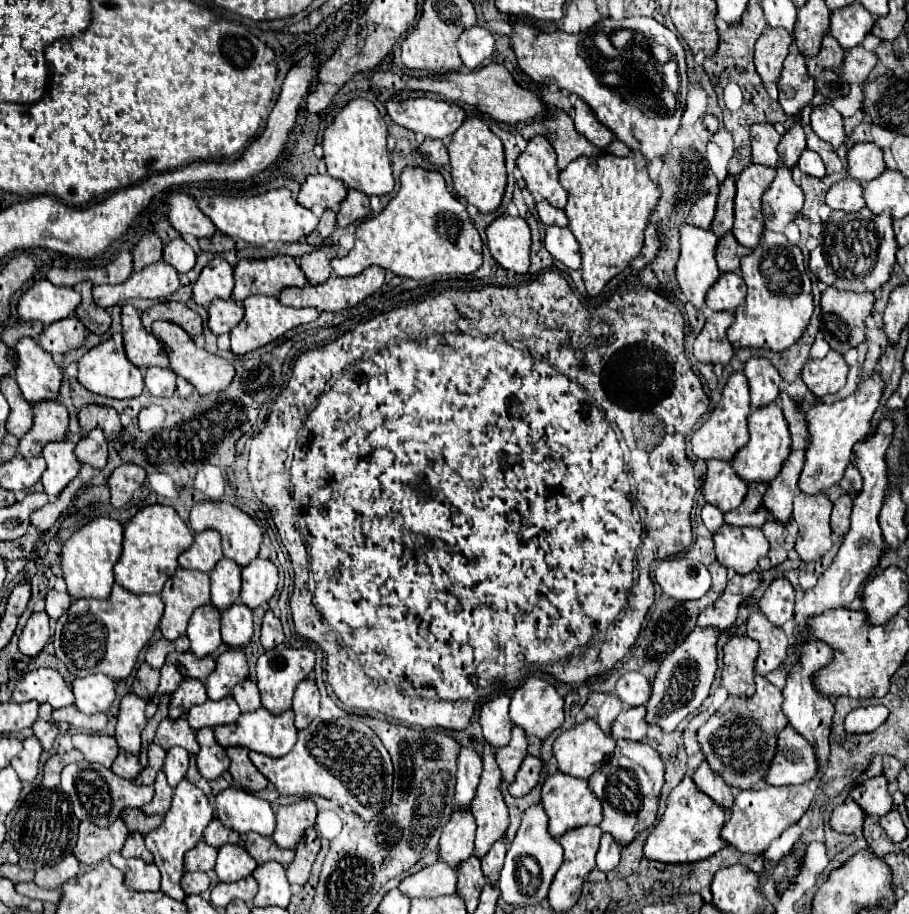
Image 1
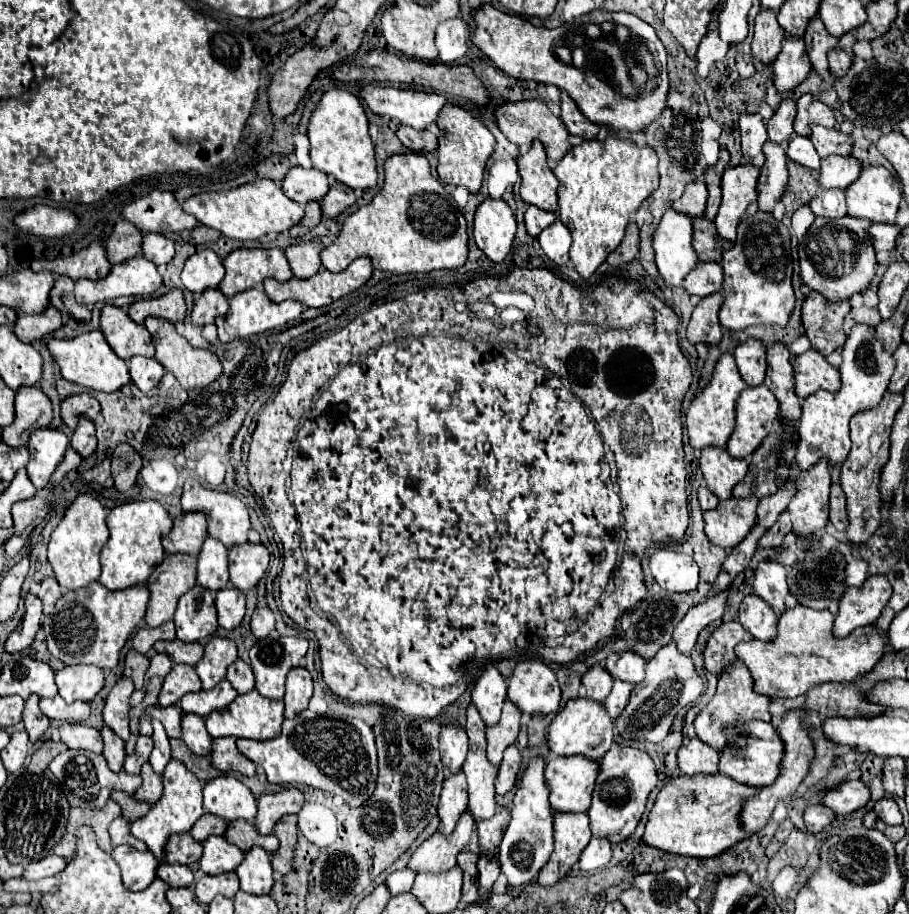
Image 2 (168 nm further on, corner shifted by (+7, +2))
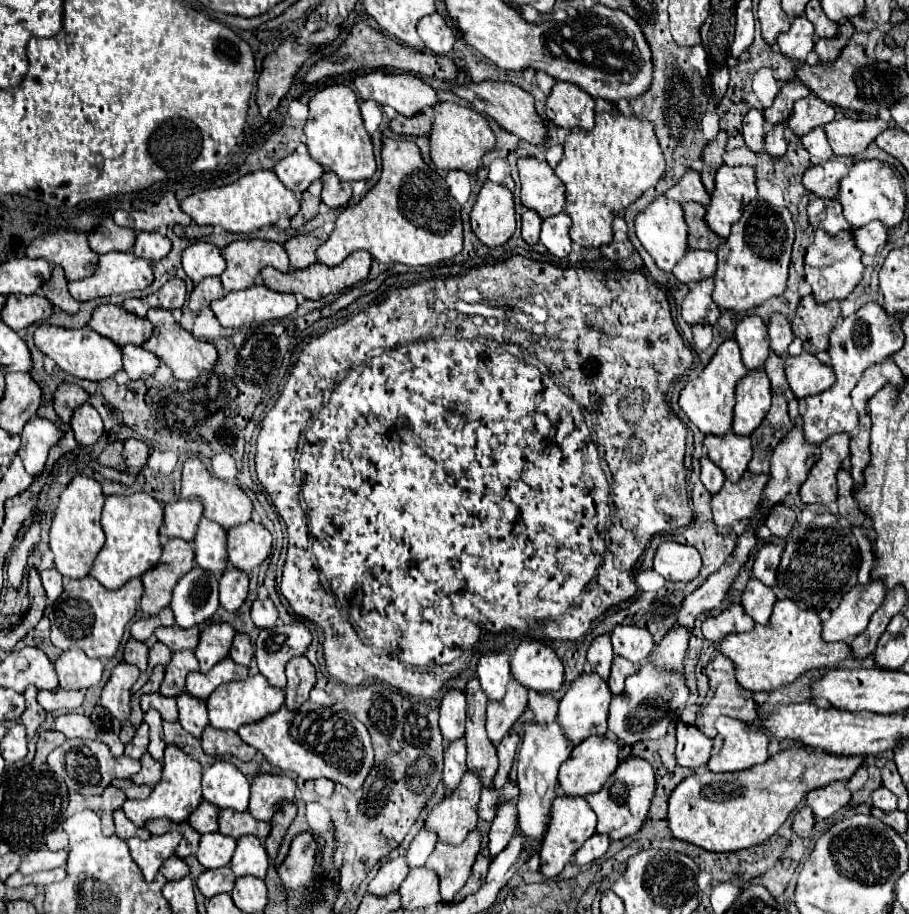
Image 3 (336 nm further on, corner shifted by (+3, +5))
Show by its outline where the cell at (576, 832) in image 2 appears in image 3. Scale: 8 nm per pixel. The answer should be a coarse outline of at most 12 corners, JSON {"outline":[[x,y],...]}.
{"outline":[[559,795],[541,845],[541,873],[557,877],[597,817],[585,797]]}

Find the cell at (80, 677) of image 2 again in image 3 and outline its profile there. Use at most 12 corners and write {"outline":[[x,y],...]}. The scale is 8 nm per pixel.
{"outline":[[81,649],[55,661],[61,689],[85,691],[101,681],[103,663]]}

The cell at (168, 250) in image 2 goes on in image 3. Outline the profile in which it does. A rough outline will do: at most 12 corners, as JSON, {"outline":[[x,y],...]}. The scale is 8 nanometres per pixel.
{"outline":[[157,231],[139,233],[133,253],[153,263],[171,251],[171,241]]}

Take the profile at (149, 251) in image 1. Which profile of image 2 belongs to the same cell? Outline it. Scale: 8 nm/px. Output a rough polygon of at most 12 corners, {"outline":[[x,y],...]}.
{"outline":[[117,220],[105,242],[107,260],[117,264],[141,254],[141,232]]}

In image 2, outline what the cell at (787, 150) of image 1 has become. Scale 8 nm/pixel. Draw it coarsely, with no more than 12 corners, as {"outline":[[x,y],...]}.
{"outline":[[795,100],[779,104],[767,132],[771,142],[793,134]]}

